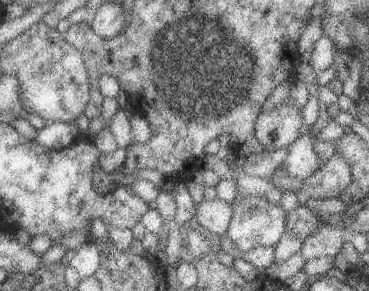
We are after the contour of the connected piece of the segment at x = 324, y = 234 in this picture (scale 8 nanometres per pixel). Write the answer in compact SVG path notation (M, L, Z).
M322 222L321 227L303 240L301 253L305 260L317 257L335 257L347 239L351 240L352 234L343 226L330 225Z

